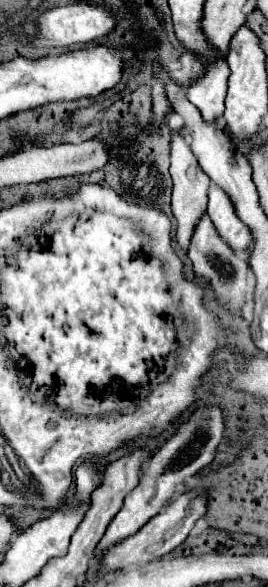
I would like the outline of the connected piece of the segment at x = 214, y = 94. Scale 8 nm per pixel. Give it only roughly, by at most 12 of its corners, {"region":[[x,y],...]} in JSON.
{"region":[[226,60],[186,90],[204,122],[220,122],[226,96]]}

